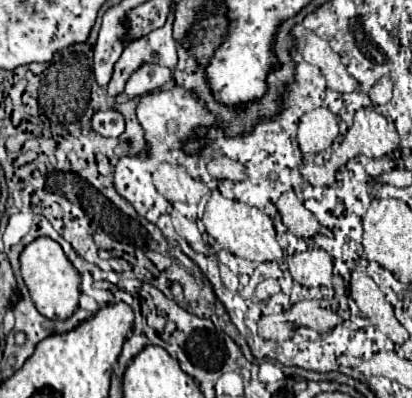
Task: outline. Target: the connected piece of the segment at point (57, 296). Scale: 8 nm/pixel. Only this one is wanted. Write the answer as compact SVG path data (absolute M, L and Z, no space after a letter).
M39 237L21 253L21 277L31 293L31 299L41 315L47 319L69 319L79 301L79 273L65 257L61 245L49 237Z

